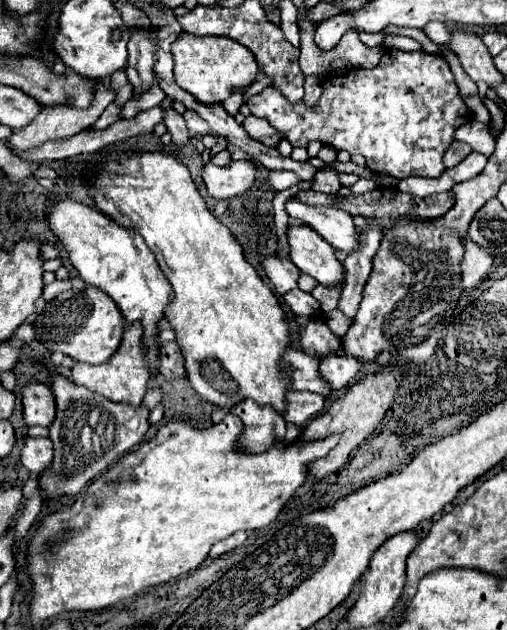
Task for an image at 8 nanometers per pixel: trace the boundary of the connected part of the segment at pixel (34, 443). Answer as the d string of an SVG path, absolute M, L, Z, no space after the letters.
M26 437L22 447L22 465L38 475L52 463L52 441L48 437Z

